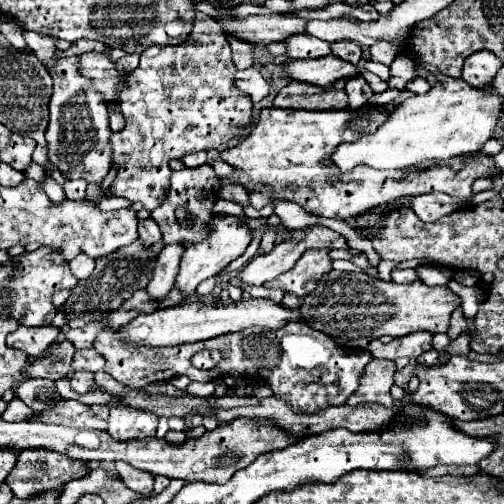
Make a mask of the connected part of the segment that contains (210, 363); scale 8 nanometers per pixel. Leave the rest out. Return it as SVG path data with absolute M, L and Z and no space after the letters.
M200 351L198 355L192 357L192 365L200 367L200 369L212 369L218 361L220 361L220 351Z

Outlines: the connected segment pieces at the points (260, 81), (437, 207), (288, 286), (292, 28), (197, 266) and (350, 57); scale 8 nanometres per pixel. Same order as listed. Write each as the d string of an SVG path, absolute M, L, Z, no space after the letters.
M248 67L248 69L242 69L242 71L236 71L236 87L250 95L254 103L262 101L268 91L270 91L270 85L266 83L266 79L260 75L260 71L256 67Z
M426 193L426 195L410 199L408 205L422 221L436 221L436 219L464 207L466 201L460 201L450 195L442 195L442 193Z
M310 249L306 251L306 255L302 255L302 259L298 259L296 267L278 275L278 279L266 283L266 287L282 289L284 293L294 293L298 297L304 297L316 287L316 281L330 269L332 265L328 249Z
M238 5L234 11L238 11L238 19L230 19L226 11L216 9L216 21L228 37L252 43L252 47L268 47L274 41L284 41L290 35L302 33L306 25L304 19L286 17L262 5Z
M230 215L216 217L212 221L212 233L210 233L210 237L206 241L192 243L192 245L186 247L186 251L182 255L182 261L180 261L180 271L176 275L176 287L184 295L194 295L196 293L196 287L204 279L218 275L230 261L234 261L236 257L240 257L246 251L246 247L250 245L250 239L252 239L250 237L250 229L240 219L230 217Z
M336 41L332 43L332 55L338 55L344 61L358 63L362 59L362 49L354 41Z

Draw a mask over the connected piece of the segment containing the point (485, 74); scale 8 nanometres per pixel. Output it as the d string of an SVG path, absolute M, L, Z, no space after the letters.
M482 49L466 57L462 67L462 79L472 87L484 87L492 83L500 67L502 67L502 61L492 51Z

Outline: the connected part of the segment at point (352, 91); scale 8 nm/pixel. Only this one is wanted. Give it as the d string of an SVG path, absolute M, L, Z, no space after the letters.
M350 77L344 85L344 91L348 95L348 109L358 109L374 95L364 77Z

